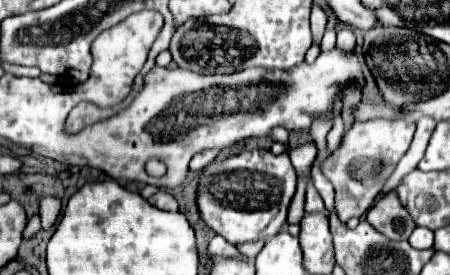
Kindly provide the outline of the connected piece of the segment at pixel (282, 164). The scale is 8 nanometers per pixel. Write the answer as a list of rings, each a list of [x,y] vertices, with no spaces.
[[[252,149],[252,151],[242,151],[238,155],[230,155],[224,161],[206,165],[198,173],[196,205],[198,205],[202,221],[216,235],[224,237],[228,243],[240,245],[246,241],[274,237],[286,223],[286,213],[288,213],[288,205],[294,197],[294,191],[296,191],[296,171],[294,171],[288,155],[286,153],[274,155],[270,149]]]

